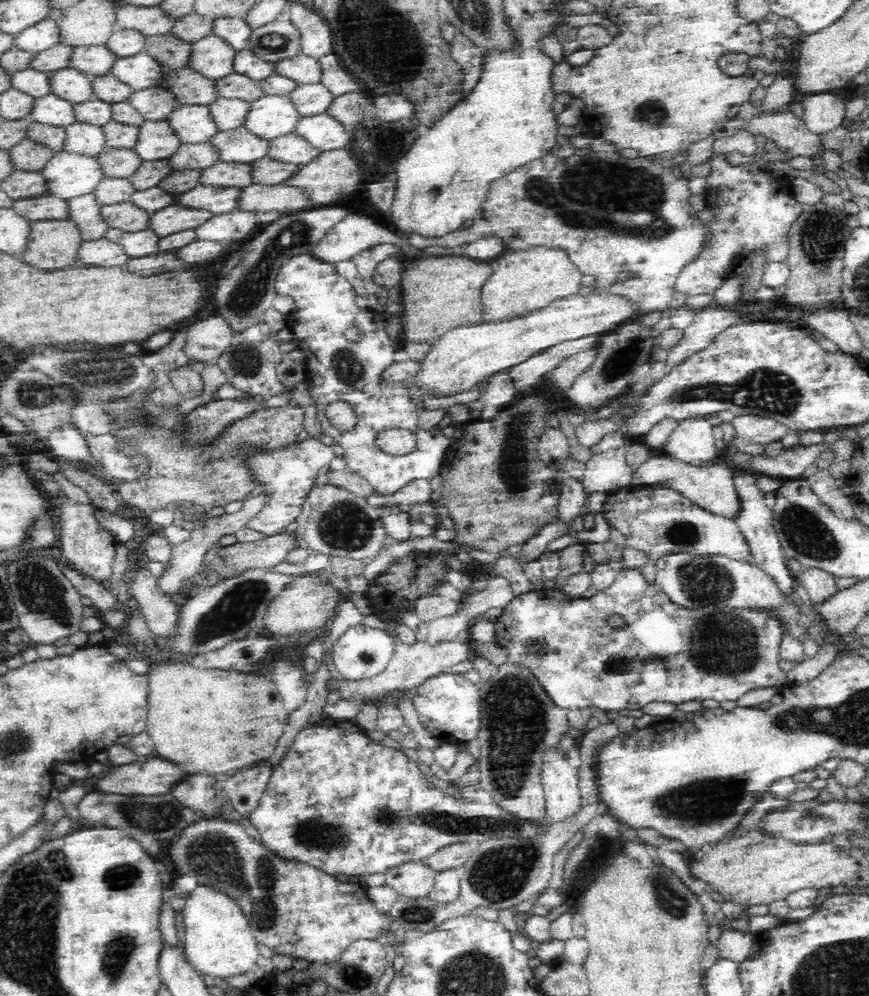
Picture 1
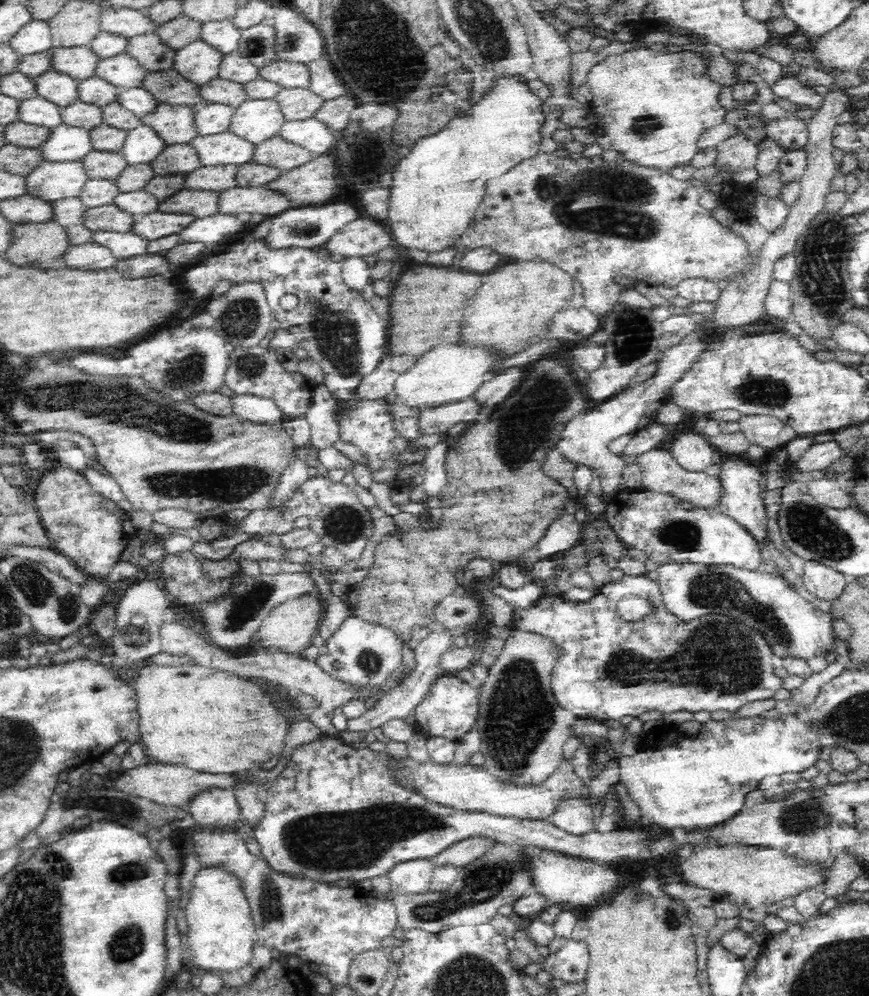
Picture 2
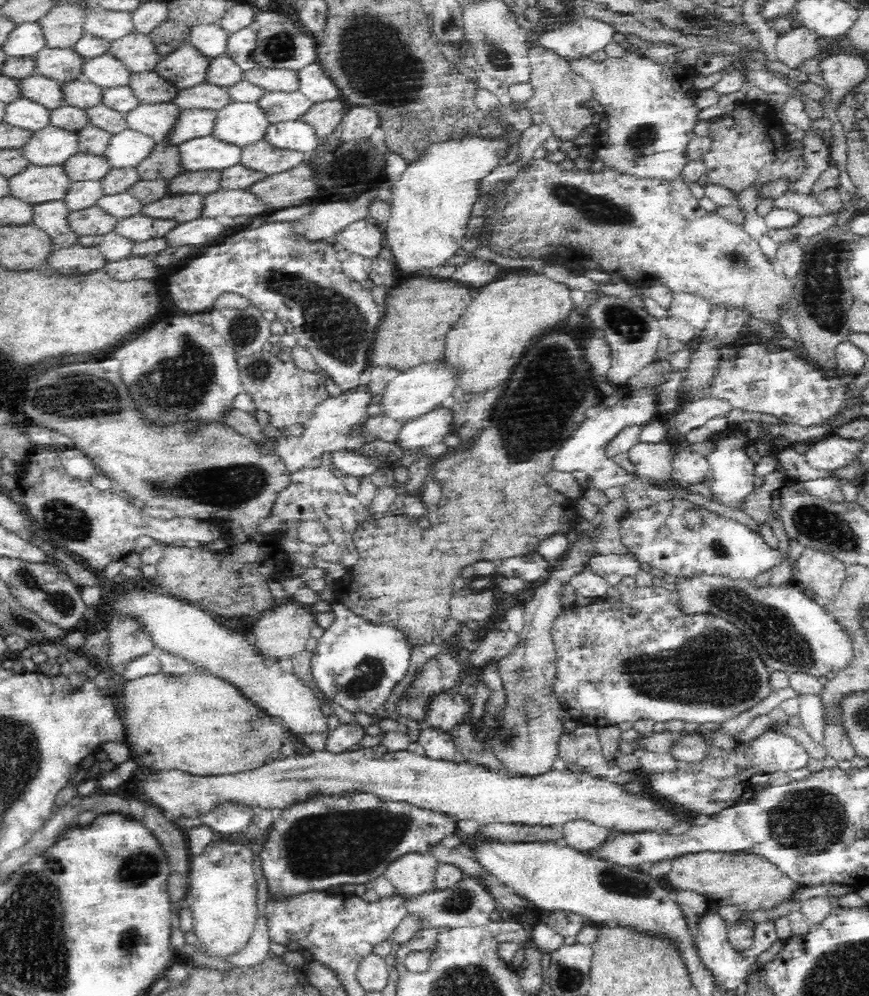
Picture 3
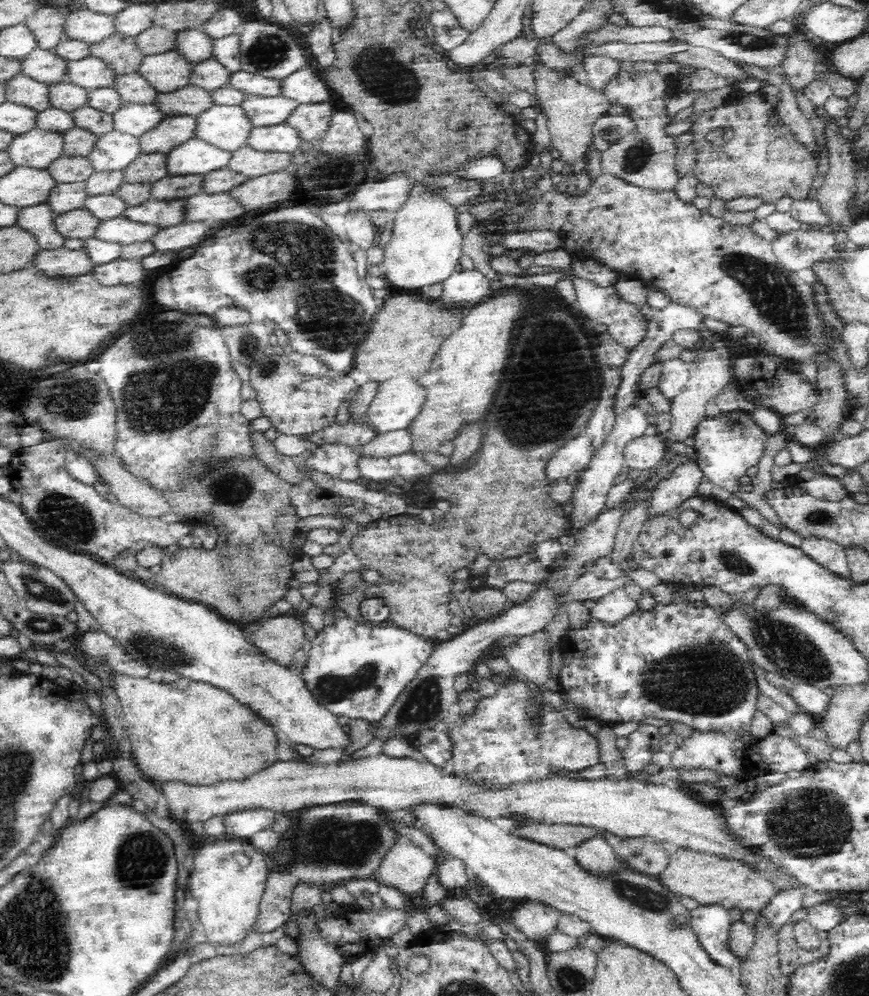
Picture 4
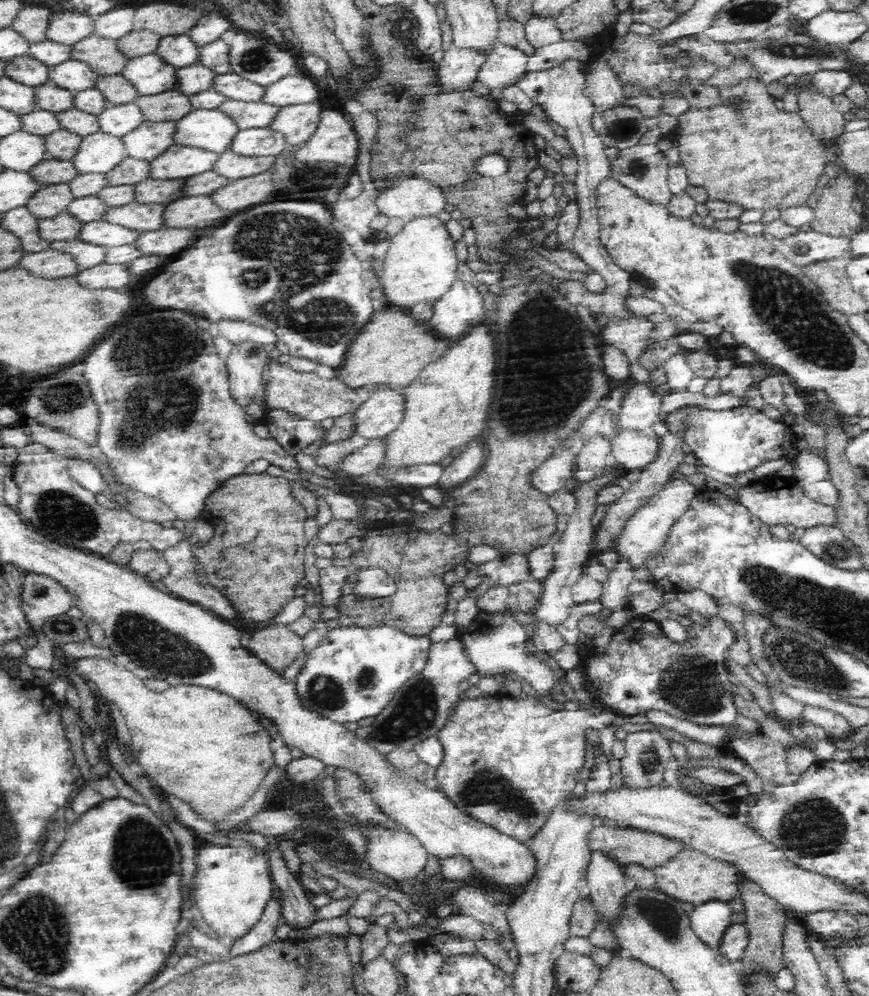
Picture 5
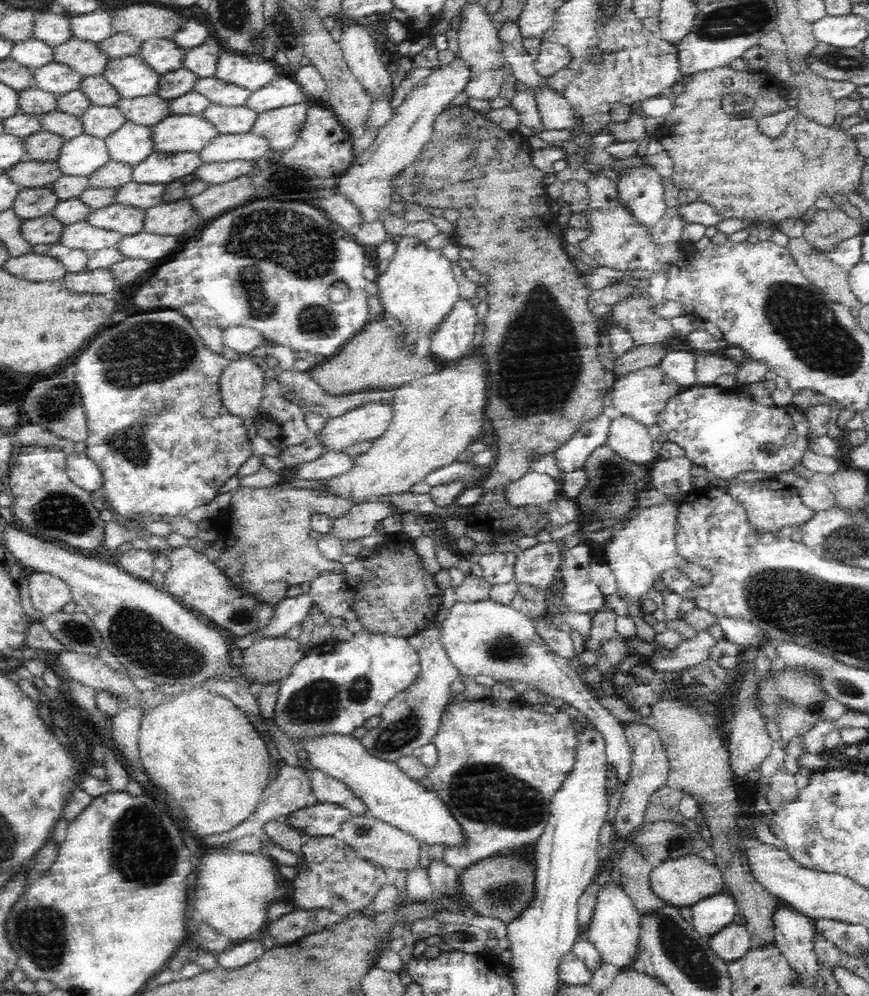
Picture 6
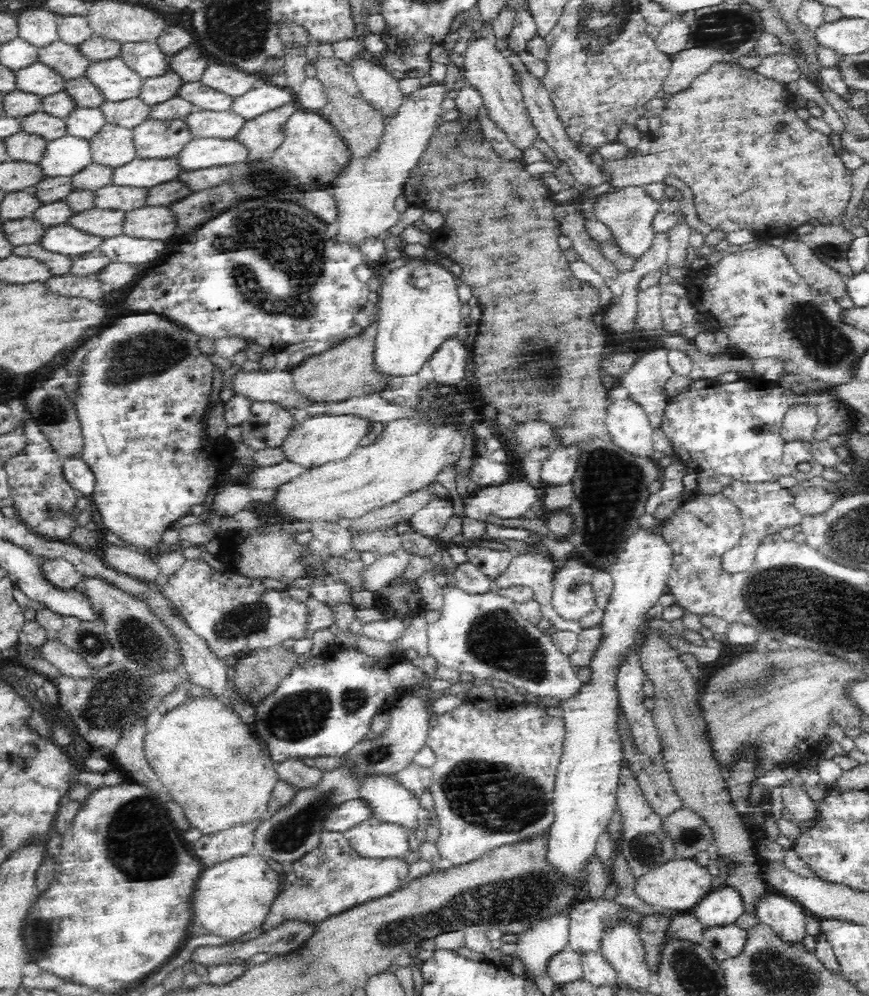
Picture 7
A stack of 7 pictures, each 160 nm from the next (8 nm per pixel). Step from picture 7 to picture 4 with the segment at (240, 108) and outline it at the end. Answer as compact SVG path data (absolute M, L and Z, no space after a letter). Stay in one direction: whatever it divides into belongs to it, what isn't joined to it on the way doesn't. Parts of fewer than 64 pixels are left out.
M308 66L282 79L282 95L300 104L320 104L330 99L332 90L325 80L318 78Z

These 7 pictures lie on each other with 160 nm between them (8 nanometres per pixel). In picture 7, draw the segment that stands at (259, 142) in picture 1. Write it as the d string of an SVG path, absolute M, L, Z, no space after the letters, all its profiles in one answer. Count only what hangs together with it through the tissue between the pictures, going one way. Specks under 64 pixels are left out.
M138 157L126 166L115 168L114 185L152 188L157 184L178 179L180 172L180 157Z

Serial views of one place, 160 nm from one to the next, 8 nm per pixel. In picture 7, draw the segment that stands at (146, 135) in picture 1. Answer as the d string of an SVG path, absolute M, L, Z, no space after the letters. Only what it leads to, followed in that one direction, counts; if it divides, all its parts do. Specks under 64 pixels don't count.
M72 135L48 141L45 158L38 162L44 176L72 177L93 162L90 141Z

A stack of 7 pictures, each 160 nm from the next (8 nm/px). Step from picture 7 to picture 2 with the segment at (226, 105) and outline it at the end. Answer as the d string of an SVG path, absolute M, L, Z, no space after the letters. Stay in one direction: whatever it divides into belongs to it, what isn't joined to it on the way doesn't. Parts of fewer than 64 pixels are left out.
M275 61L261 70L260 76L276 82L281 87L308 88L310 68L302 62Z

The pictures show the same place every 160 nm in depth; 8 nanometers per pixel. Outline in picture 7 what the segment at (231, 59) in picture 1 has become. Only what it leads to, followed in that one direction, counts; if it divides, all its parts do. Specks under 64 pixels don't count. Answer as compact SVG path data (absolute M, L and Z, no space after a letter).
M120 57L93 62L86 78L112 102L138 98L145 80Z

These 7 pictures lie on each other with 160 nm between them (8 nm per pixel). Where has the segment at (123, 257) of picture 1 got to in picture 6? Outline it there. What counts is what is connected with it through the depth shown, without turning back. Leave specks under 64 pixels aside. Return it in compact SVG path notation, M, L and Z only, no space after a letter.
M35 253L11 256L4 264L4 270L14 276L38 282L62 281L68 269L56 257Z

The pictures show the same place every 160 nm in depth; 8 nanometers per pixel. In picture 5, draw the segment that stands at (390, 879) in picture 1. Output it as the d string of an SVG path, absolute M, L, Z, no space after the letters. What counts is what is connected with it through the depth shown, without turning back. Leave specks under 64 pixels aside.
M363 821L362 829L368 837L366 861L374 870L396 882L410 880L424 870L428 851L410 832L367 826L367 822Z

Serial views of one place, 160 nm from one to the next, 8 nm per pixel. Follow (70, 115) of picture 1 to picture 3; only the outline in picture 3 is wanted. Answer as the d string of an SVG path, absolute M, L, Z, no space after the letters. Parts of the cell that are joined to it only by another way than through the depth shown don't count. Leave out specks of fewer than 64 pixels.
M22 97L7 104L4 121L36 132L50 125L50 112L45 106Z

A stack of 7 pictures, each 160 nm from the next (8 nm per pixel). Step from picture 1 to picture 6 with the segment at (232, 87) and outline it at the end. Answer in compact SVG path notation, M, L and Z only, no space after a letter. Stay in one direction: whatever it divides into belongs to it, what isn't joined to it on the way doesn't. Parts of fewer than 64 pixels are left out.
M158 94L138 98L122 97L116 102L116 107L126 115L129 122L152 128L173 115L170 100Z

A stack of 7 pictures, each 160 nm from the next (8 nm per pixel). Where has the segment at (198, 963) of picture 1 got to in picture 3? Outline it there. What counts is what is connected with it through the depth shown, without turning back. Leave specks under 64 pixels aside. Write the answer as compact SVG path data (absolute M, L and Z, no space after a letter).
M210 842L200 856L191 859L188 895L193 896L190 906L193 916L194 933L208 958L228 958L241 952L249 944L256 930L258 889L254 872L252 849L244 844Z

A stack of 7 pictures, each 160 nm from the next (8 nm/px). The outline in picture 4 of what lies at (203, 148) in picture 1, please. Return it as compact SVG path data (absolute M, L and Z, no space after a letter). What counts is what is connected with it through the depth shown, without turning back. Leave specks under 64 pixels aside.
M142 153L124 169L126 183L153 183L168 176L168 153Z

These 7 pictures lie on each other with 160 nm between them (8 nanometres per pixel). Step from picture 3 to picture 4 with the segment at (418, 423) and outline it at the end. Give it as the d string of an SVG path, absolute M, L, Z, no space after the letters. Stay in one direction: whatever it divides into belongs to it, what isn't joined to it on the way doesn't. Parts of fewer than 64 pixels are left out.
M408 427L379 433L372 442L360 447L362 455L391 457L410 453L412 446L414 446L414 435L412 429Z

